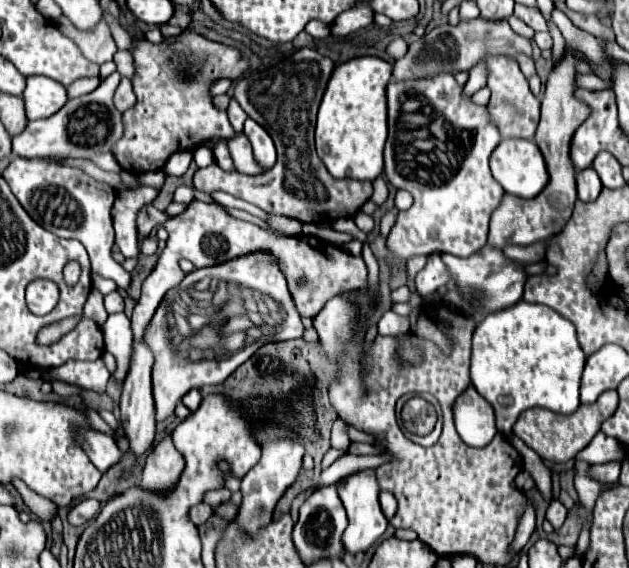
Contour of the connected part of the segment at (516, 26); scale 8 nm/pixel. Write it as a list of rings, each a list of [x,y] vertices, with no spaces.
[[[510,17],[508,19],[508,23],[510,23],[510,27],[512,27],[512,31],[516,31],[518,35],[522,35],[522,37],[528,37],[528,39],[532,39],[534,37],[534,31],[524,23],[524,21],[520,21],[518,17]]]

